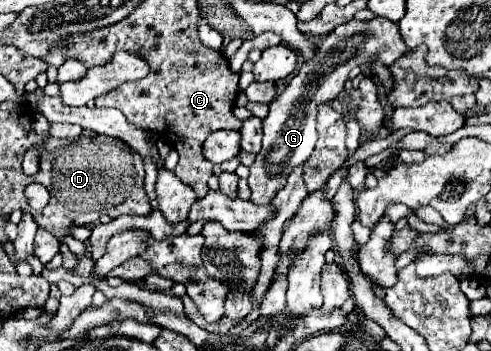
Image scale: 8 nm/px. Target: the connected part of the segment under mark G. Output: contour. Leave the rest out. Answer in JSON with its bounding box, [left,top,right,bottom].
[250,16,408,204]

